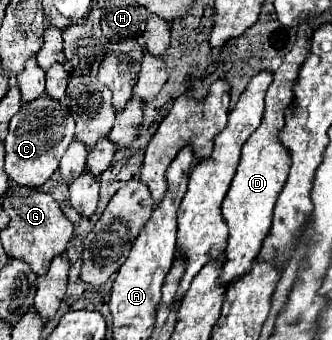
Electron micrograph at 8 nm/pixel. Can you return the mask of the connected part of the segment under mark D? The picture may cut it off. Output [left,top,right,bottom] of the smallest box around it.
[220,23,310,287]

